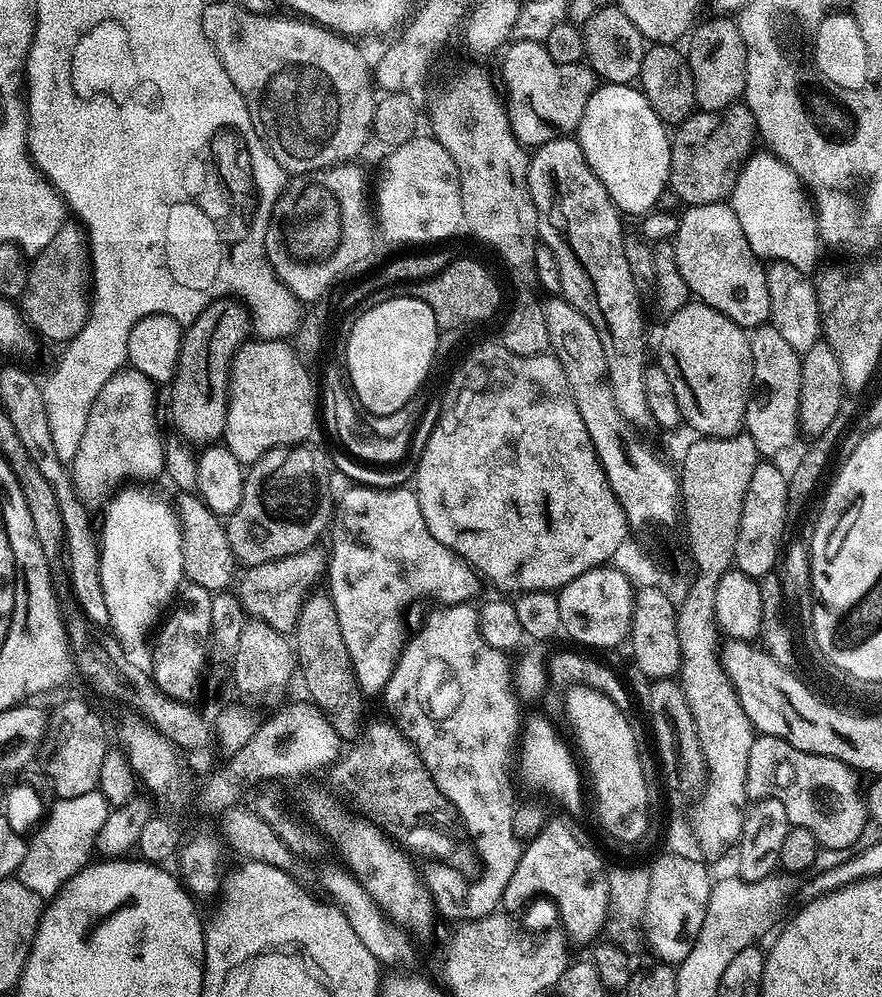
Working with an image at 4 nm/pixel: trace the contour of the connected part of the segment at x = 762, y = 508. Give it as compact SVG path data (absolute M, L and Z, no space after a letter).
M757 463L754 475L750 478L750 486L746 486L746 502L742 502L742 522L738 526L738 542L734 546L735 571L753 578L767 577L767 572L775 564L777 566L789 522L788 476L772 464L775 463Z

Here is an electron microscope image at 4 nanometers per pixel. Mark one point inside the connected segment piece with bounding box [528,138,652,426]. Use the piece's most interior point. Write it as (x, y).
(565, 191)

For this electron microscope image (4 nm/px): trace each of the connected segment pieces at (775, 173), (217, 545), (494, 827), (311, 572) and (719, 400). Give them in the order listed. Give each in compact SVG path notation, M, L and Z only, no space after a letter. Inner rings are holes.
M760 150L749 156L744 163L744 169L740 171L730 203L734 214L738 214L738 222L742 222L742 234L746 234L746 242L750 242L750 250L756 256L770 262L781 260L800 272L812 274L816 268L816 259L820 256L820 248L822 249L822 241L818 235L818 216L809 193L794 174L794 170L786 166L786 162L782 162L767 150Z
M181 491L174 503L174 513L180 526L182 540L182 566L184 578L189 584L202 586L213 594L225 591L238 572L238 565L230 550L228 529L222 523L221 517L204 505L199 495L191 491ZM236 572L236 573L235 573Z
M471 603L433 607L431 609L433 612L425 618L424 625L417 632L415 629L414 635L405 644L404 653L400 655L400 661L396 664L394 674L382 693L382 700L388 703L388 712L392 715L389 716L391 723L395 724L396 729L416 747L416 753L422 758L426 770L430 770L430 778L434 778L438 790L442 790L442 794L446 794L446 798L450 798L450 802L458 810L460 821L468 829L468 839L471 847L474 849L474 852L476 848L481 862L484 863L484 873L481 874L480 880L474 881L473 884L462 873L455 872L452 866L444 862L433 863L433 868L429 872L425 871L423 873L424 884L428 887L428 893L432 895L435 911L439 915L441 912L448 920L456 920L455 922L481 920L493 915L501 907L500 899L510 882L510 878L514 874L514 870L518 870L518 862L520 861L520 853L522 851L522 842L514 834L514 814L518 807L518 801L516 801L516 792L512 789L512 780L508 777L508 758L511 754L513 757L514 747L517 745L518 735L522 730L522 711L520 712L519 706L516 705L515 698L508 693L508 678L510 682L510 666L508 670L509 657L505 653L494 650L494 646L490 646L490 642L486 642L486 638L482 638L476 618L477 609L472 607Z
M313 546L305 550L305 552L299 552L293 556L287 556L286 558L278 558L274 562L266 562L265 564L259 564L253 568L247 569L239 577L240 588L238 588L238 595L240 598L241 606L244 608L245 613L249 617L266 622L270 626L274 626L274 630L288 634L295 629L298 622L298 614L304 606L306 597L315 589L315 584L321 583L322 577L326 572L326 556L322 551L319 552L319 547Z
M699 302L683 304L663 323L660 328L660 341L656 344L655 359L662 366L662 370L666 370L666 378L670 378L681 421L685 425L689 424L701 437L737 435L744 427L744 412L748 409L753 389L748 332L730 318L726 318L726 314Z

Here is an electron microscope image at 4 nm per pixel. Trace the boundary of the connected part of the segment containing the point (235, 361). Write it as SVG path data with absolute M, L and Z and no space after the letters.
M252 338L234 353L228 370L228 409L222 444L240 464L250 466L275 448L303 445L307 441L304 439L315 430L316 420L318 424L318 388L315 383L312 385L308 369L309 365L296 356L293 345L283 340Z

